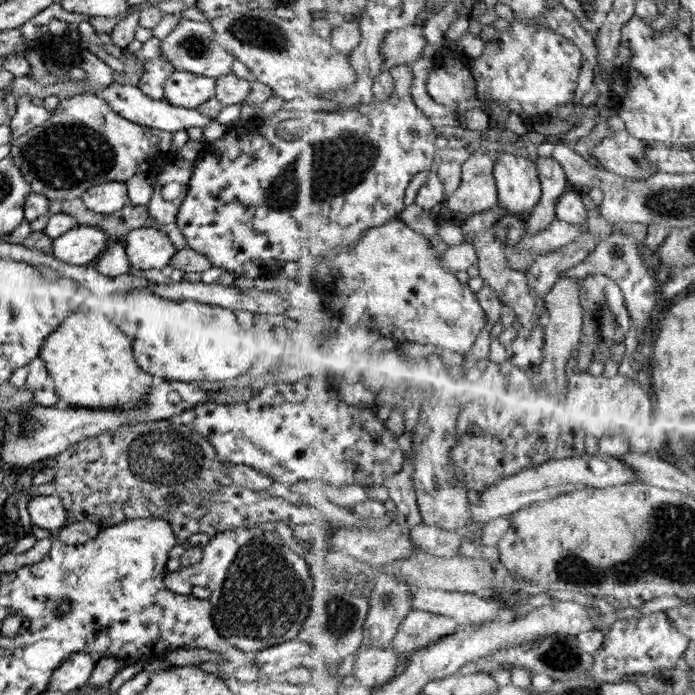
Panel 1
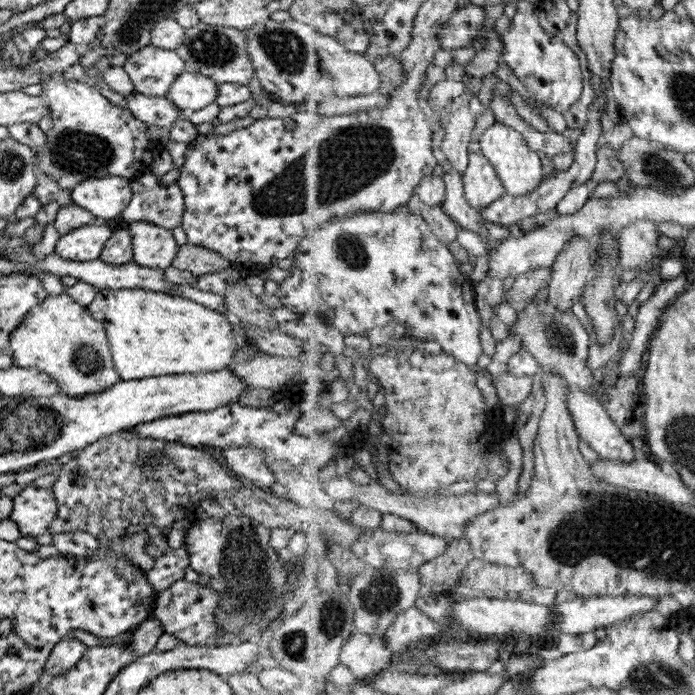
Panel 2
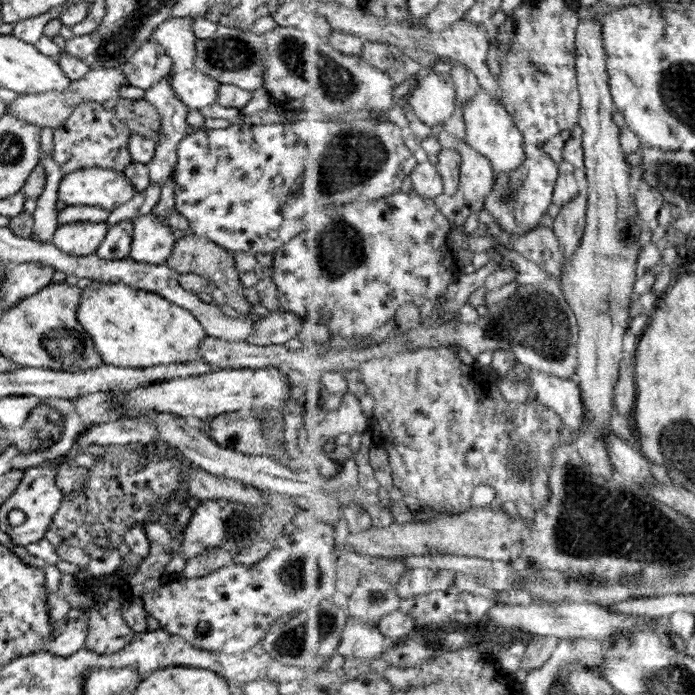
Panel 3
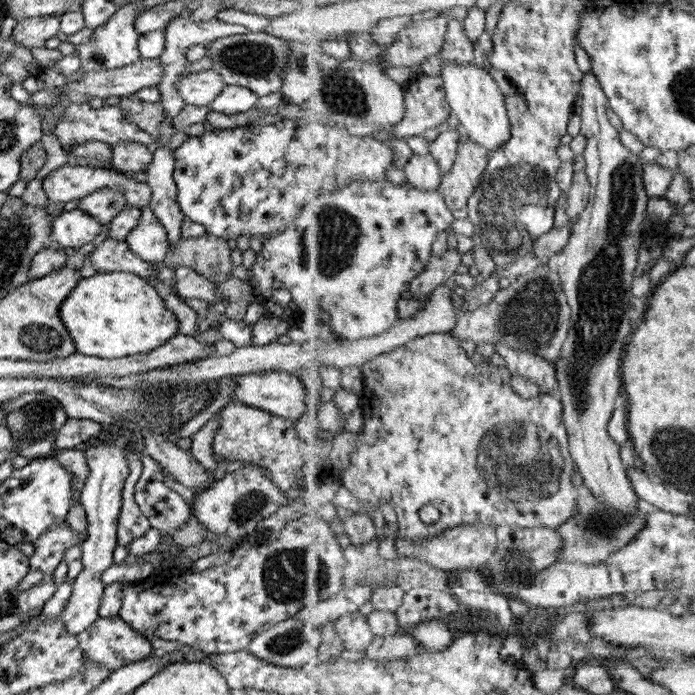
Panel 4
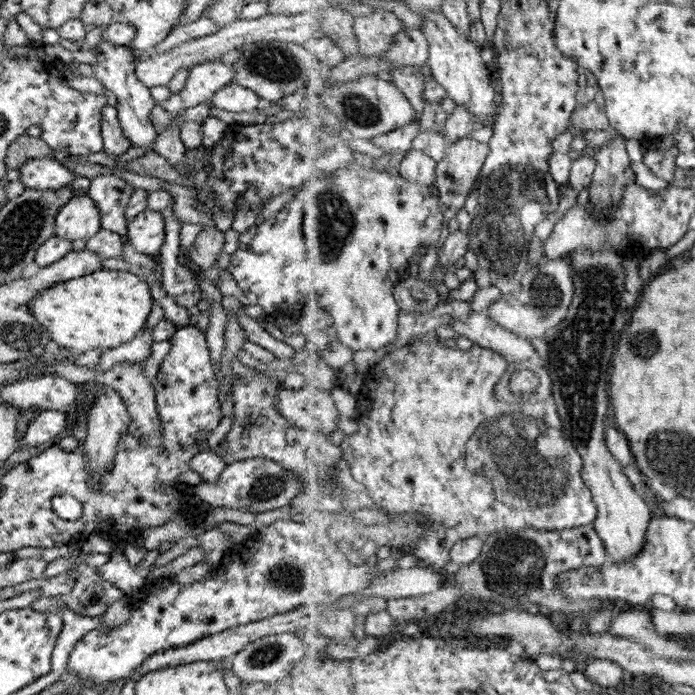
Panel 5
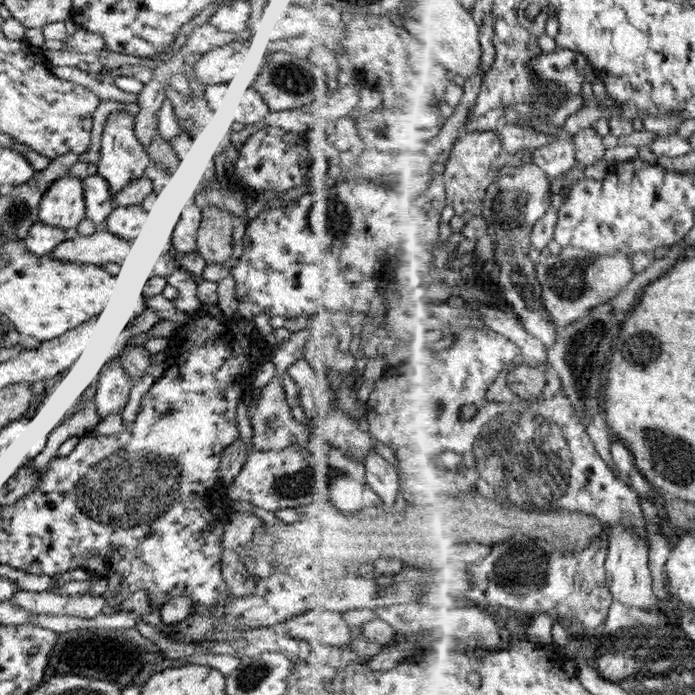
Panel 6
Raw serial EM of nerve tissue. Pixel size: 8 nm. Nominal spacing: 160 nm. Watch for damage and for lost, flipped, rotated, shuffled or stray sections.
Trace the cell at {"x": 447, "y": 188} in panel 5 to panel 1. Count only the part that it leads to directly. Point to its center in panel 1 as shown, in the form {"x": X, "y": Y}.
{"x": 479, "y": 192}

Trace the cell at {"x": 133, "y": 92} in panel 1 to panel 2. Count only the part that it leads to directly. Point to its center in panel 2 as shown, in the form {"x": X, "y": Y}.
{"x": 157, "y": 111}

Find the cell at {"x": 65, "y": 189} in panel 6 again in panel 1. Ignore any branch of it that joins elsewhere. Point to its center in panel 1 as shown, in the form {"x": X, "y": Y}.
{"x": 82, "y": 244}

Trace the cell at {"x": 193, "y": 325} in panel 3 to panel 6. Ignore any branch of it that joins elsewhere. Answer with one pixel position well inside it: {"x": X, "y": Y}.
{"x": 42, "y": 298}

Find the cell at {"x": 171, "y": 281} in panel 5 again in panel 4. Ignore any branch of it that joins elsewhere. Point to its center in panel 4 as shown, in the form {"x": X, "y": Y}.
{"x": 164, "y": 204}

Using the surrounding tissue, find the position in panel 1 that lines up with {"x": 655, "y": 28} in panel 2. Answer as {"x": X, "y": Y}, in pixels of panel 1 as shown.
{"x": 648, "y": 27}

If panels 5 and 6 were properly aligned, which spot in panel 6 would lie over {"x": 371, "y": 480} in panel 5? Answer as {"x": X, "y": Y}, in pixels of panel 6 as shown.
{"x": 379, "y": 491}

